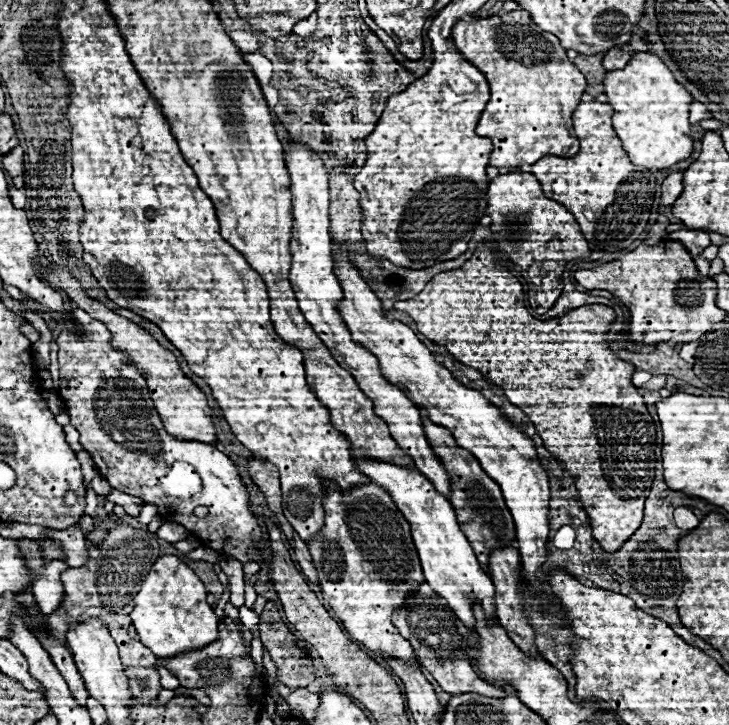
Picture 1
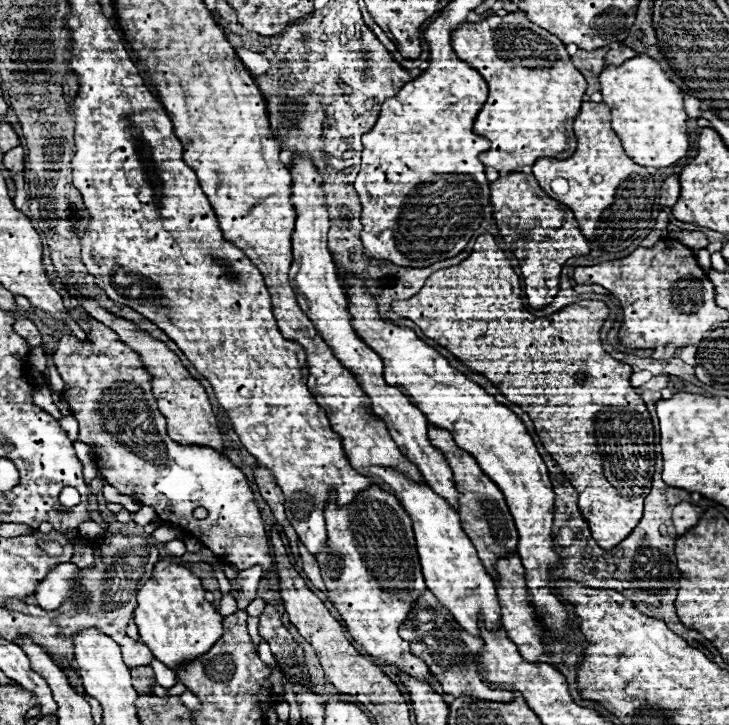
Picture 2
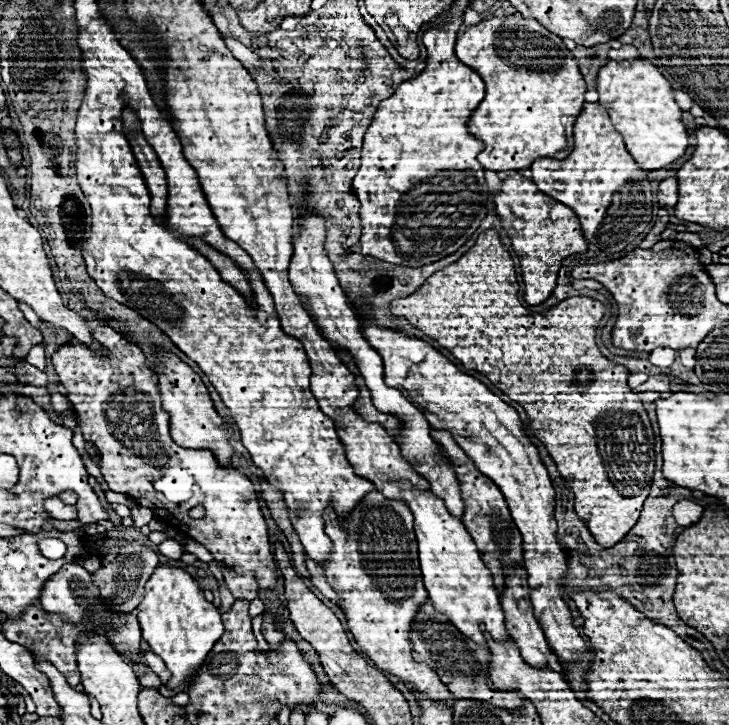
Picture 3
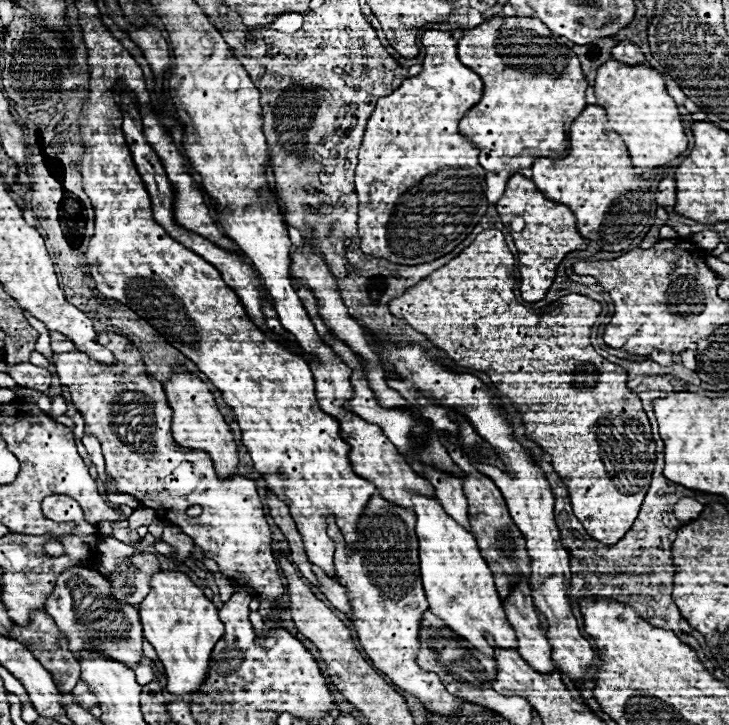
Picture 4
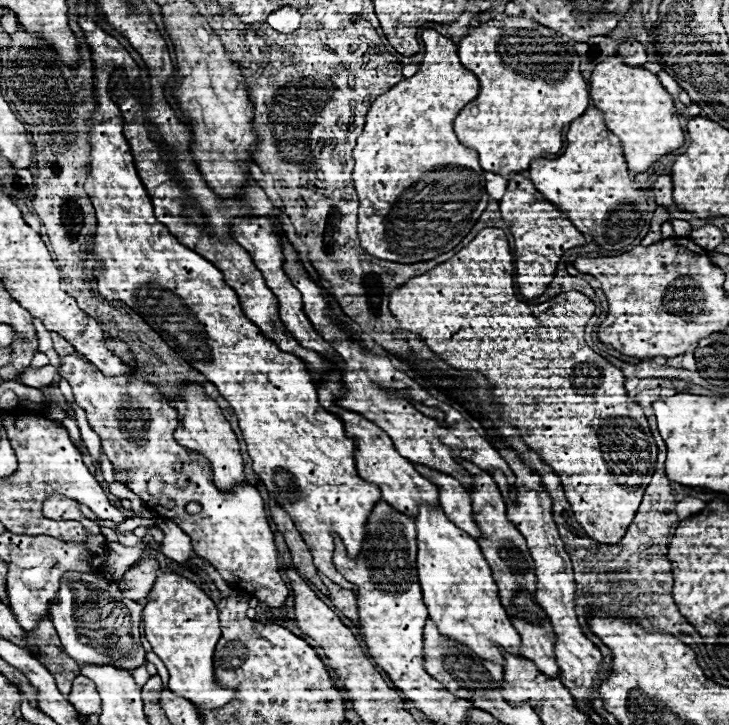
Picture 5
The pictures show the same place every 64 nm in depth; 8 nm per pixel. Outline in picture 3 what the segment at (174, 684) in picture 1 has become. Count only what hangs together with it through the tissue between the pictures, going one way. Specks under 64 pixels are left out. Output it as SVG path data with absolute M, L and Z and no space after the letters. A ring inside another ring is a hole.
M150 648L144 652L144 660L146 660L146 664L160 676L160 680L162 680L162 684L166 684L168 682L168 670L164 668L164 662L160 660L160 656L156 656Z

